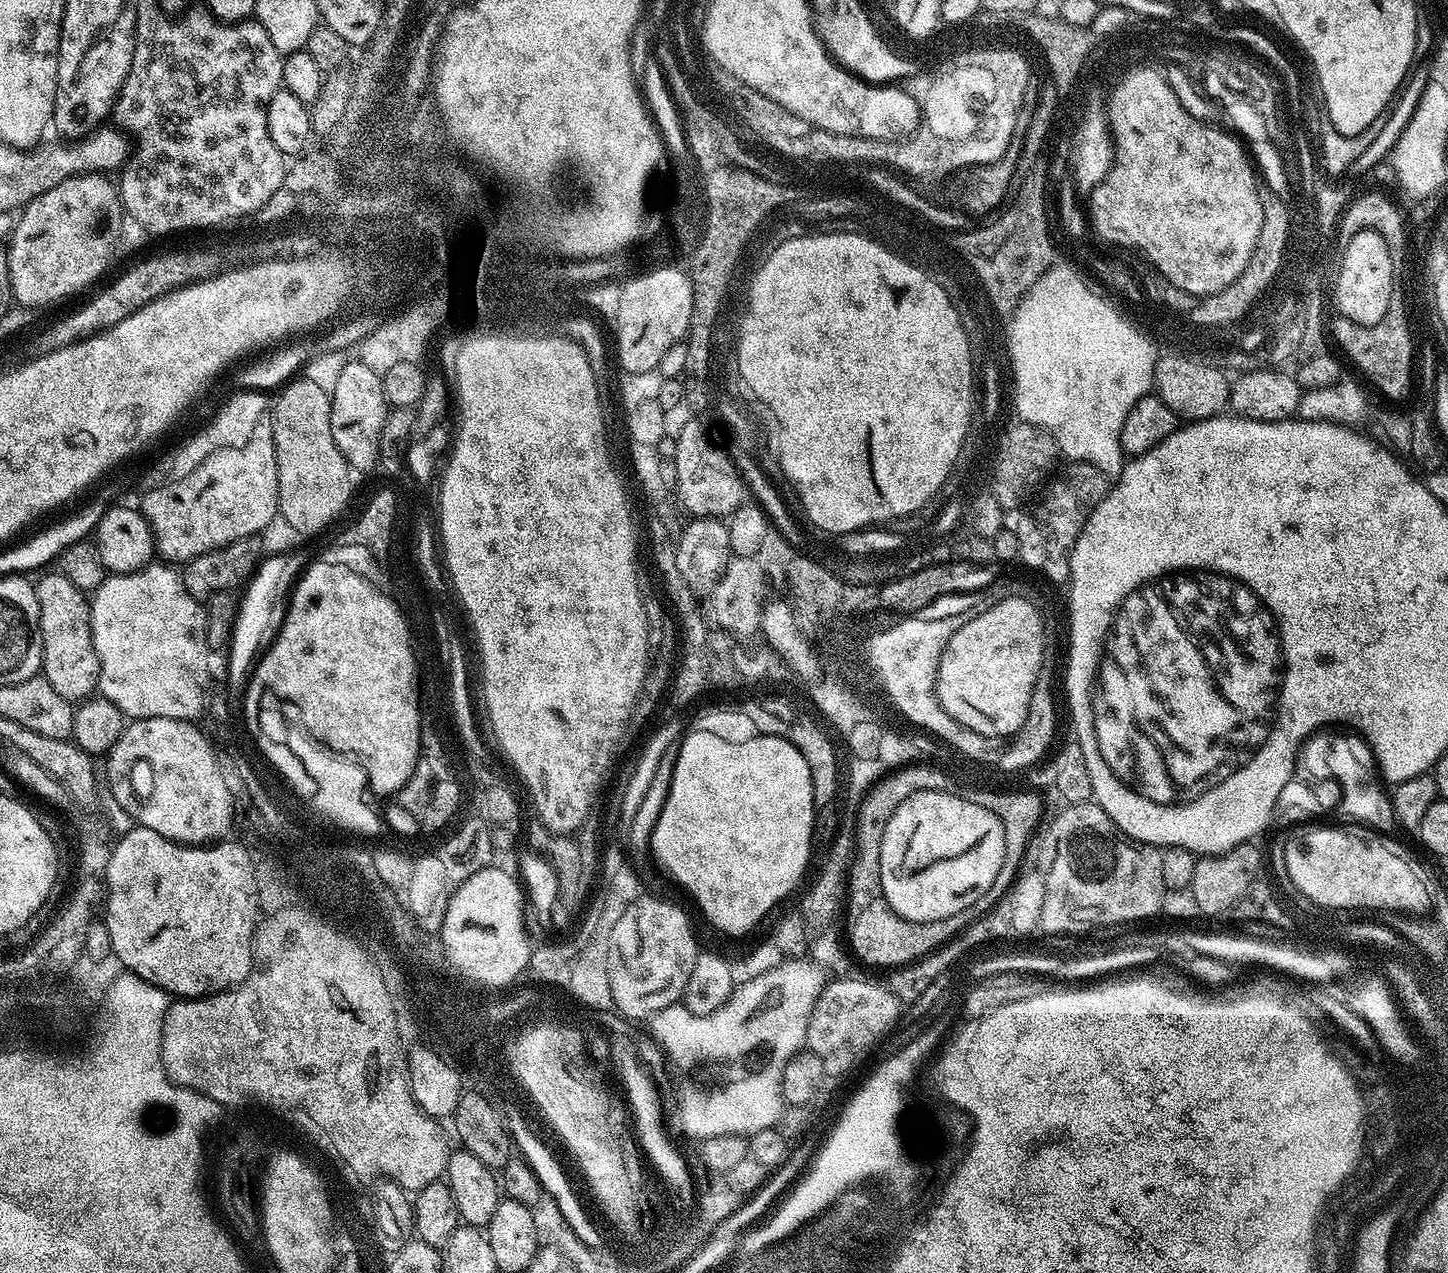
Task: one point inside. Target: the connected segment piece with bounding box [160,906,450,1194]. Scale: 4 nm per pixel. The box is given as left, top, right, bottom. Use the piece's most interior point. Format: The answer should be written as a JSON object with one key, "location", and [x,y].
{"location":[310,1027]}

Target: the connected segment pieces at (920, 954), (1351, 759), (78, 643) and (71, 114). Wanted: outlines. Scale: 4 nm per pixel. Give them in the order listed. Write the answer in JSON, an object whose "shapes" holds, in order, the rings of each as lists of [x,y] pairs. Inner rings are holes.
{"shapes":[[[[881,898],[871,902],[866,910],[851,917],[852,929],[848,932],[848,940],[852,943],[851,955],[866,962],[872,968],[888,968],[895,970],[913,960],[920,960],[936,951],[934,942],[942,936],[942,922],[910,922],[899,916],[887,902]]],[[[1324,730],[1315,733],[1303,747],[1302,766],[1303,768],[1305,766],[1307,772],[1314,776],[1313,779],[1333,778],[1339,782],[1342,787],[1342,800],[1339,804],[1341,812],[1380,832],[1386,832],[1391,827],[1395,827],[1395,816],[1387,791],[1384,792],[1378,784],[1372,749],[1357,733],[1342,732],[1345,731]]],[[[60,570],[48,572],[34,584],[40,606],[40,629],[44,647],[42,675],[57,694],[73,702],[83,702],[100,686],[100,659],[94,650],[92,610],[89,597]]],[[[126,6],[111,27],[92,41],[74,78],[59,85],[52,111],[52,124],[65,136],[65,141],[77,142],[85,136],[91,136],[107,121],[104,120],[107,116],[109,119],[113,115],[120,87],[132,69],[135,49],[136,10],[135,7]]]]}

